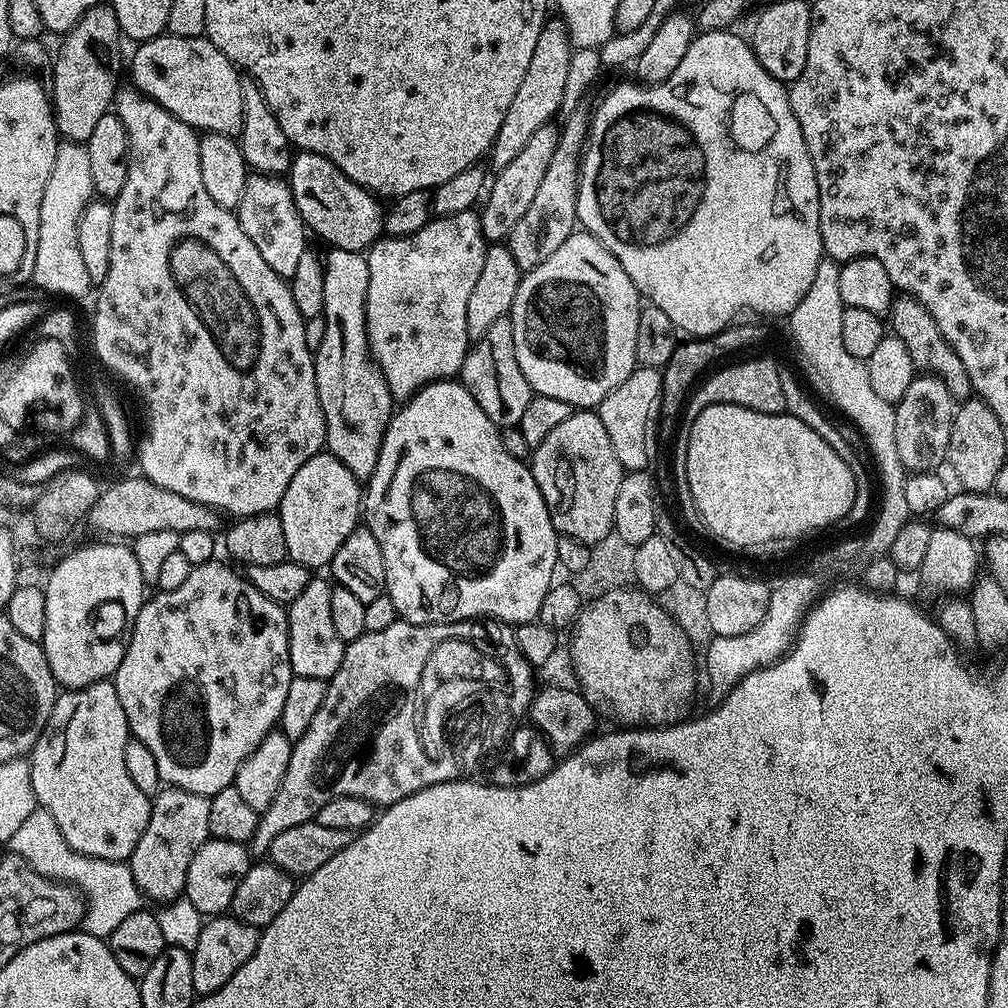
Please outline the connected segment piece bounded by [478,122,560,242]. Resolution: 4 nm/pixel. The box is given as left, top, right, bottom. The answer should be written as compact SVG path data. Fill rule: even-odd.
M551 122L546 126L542 126L526 141L526 147L524 147L505 168L499 169L499 171L495 173L496 177L494 177L493 180L491 177L490 183L486 188L486 195L483 197L482 203L478 208L480 225L482 226L482 234L484 235L485 241L507 241L508 235L514 230L514 226L518 226L522 214L526 214L527 208L530 207L530 201L534 199L534 194L542 182L542 177L545 176L546 169L550 167L550 158L554 158L554 150L558 146L559 141L560 128L557 127L555 123Z

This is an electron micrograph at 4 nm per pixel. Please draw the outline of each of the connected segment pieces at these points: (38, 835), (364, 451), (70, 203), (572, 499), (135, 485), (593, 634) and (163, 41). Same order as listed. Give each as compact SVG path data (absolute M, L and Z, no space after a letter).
M36 807L18 826L14 838L10 838L7 847L14 854L18 854L38 874L42 874L51 880L59 880L61 884L71 884L73 888L80 891L84 897L85 910L82 921L83 931L89 932L91 936L106 938L122 923L122 918L130 918L130 914L141 911L142 893L134 882L134 874L127 863L118 860L103 860L82 854L74 850L62 838L62 830L58 830L58 822L50 818L48 811Z
M332 248L329 256L324 260L324 315L322 323L324 323L324 333L320 336L320 345L315 345L314 359L316 362L316 385L318 386L318 402L322 406L322 414L326 422L326 434L324 442L327 451L332 453L334 458L338 458L338 462L342 462L342 466L346 466L346 470L350 470L350 474L354 474L357 480L367 481L369 476L374 474L374 466L378 466L378 454L382 446L382 438L386 434L388 424L392 421L392 413L394 411L394 397L392 391L388 389L388 383L382 373L380 367L376 365L372 359L372 353L368 351L368 327L366 326L366 290L368 289L368 279L370 278L370 270L368 269L368 257L364 252L351 252L350 250L342 250L341 248Z
M62 142L58 146L58 154L54 154L54 170L50 170L50 178L46 182L46 190L42 194L42 210L38 222L38 254L34 254L34 270L31 283L37 284L44 292L53 292L56 296L69 296L72 300L80 300L94 285L90 274L86 274L86 266L82 263L82 254L78 251L78 218L82 218L82 210L94 198L94 178L90 175L90 154L84 142Z
M576 410L566 422L561 422L533 451L530 467L534 474L534 482L538 482L538 490L548 507L552 525L560 536L569 536L578 542L593 546L614 532L614 502L618 495L618 486L622 486L624 467L614 454L614 446L610 446L610 437L606 435L606 426L602 426L602 418L592 410Z
M135 474L129 480L120 480L103 489L100 497L94 502L86 517L89 524L96 532L101 532L104 538L135 538L142 534L154 534L158 530L170 530L171 532L189 532L190 530L206 530L213 534L219 533L221 513L215 508L206 506L200 502L190 502L190 498L182 498L182 494L174 494L172 490L162 490L162 486L154 486L154 482L145 480L143 475Z
M632 586L606 593L588 605L571 629L570 651L578 690L593 712L603 719L605 716L608 720L617 720L620 726L663 726L685 719L691 713L688 711L696 696L698 656L674 618L649 593Z
M165 34L137 43L135 48L131 87L201 133L239 137L242 130L242 76L218 46L204 36L182 38Z

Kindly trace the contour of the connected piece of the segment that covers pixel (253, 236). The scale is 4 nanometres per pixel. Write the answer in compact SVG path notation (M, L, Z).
M249 175L246 188L242 190L242 202L234 209L246 238L254 242L258 254L274 274L290 278L298 267L298 261L306 250L304 219L298 214L298 206L292 197L287 179L278 176Z

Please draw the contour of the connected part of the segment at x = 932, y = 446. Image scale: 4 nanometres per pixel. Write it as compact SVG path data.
M927 374L913 377L909 389L894 406L894 438L897 439L898 458L905 471L931 471L938 468L939 462L945 461L955 409L956 402L941 379Z

